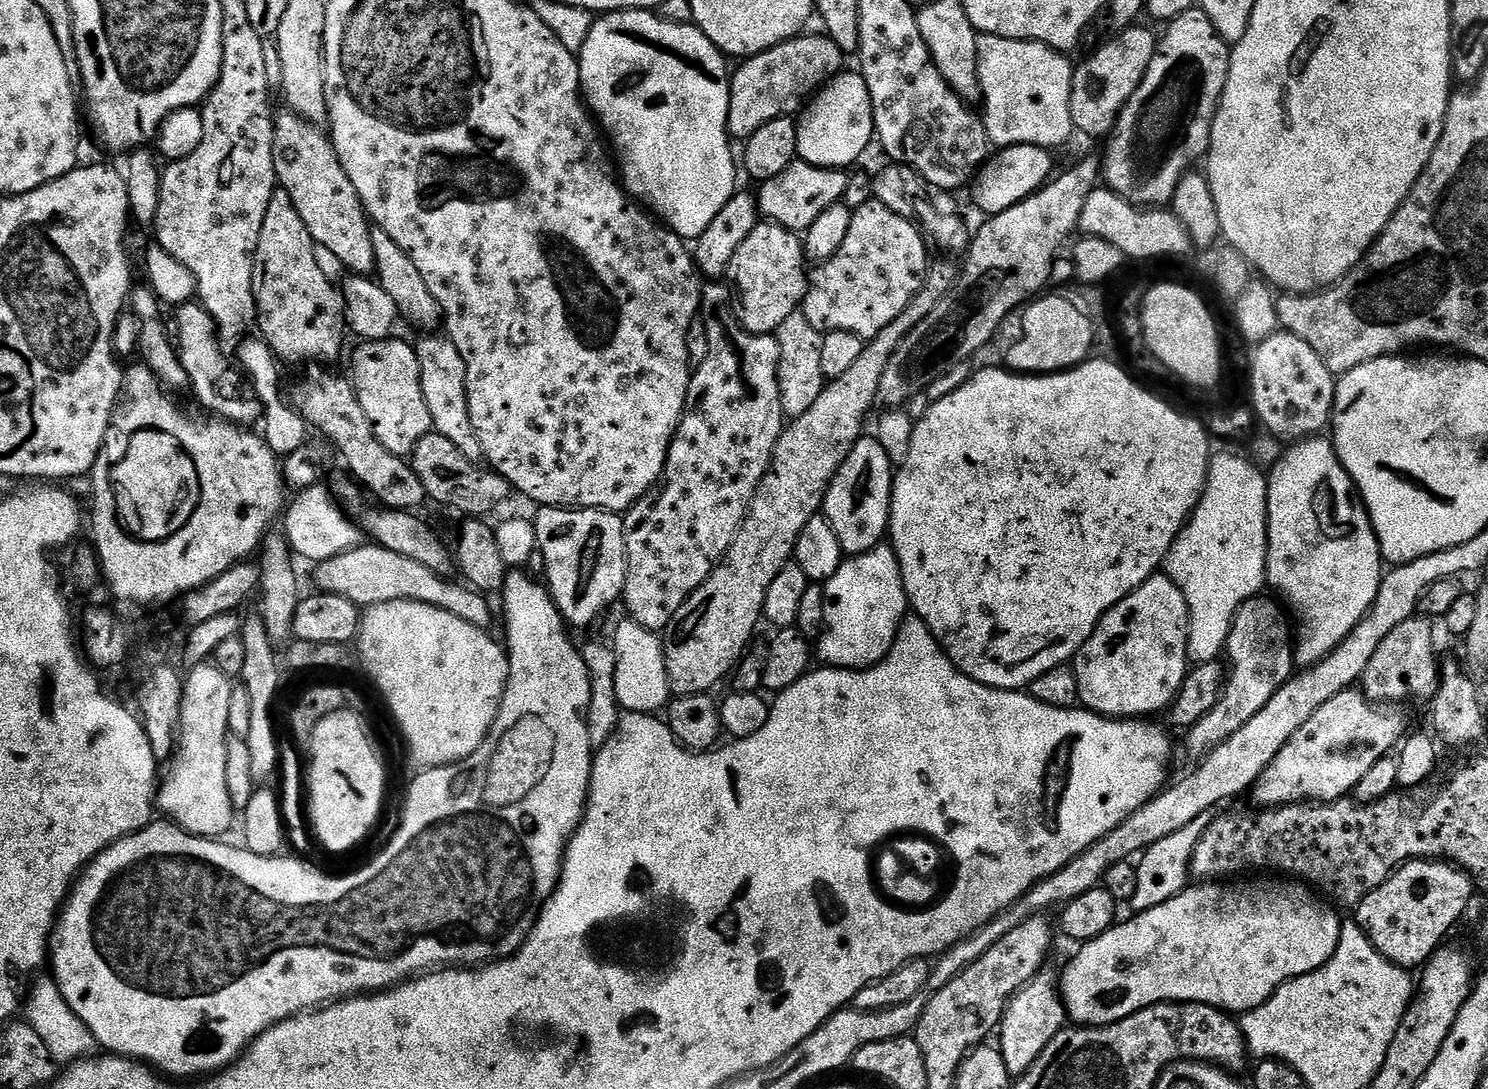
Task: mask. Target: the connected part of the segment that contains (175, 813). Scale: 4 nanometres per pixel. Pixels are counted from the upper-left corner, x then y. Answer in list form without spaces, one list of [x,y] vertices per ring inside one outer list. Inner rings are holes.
[[[215,662],[194,664],[187,669],[184,676],[184,693],[180,707],[180,730],[174,757],[170,762],[172,769],[168,777],[158,784],[158,808],[165,812],[167,819],[175,823],[177,828],[183,828],[191,836],[205,838],[223,837],[223,832],[232,828],[232,819],[237,819],[238,813],[232,809],[229,791],[226,790],[226,746],[230,729],[228,723],[232,720],[232,684],[233,681]]]

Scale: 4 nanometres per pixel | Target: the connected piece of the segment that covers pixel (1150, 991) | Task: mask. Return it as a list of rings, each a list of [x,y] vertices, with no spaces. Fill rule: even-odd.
[[[1268,878],[1272,880],[1248,880],[1245,884],[1240,882],[1196,882],[1184,889],[1179,894],[1169,895],[1161,904],[1153,906],[1149,912],[1140,912],[1133,920],[1117,922],[1108,928],[1098,938],[1087,941],[1084,948],[1064,968],[1064,976],[1059,977],[1060,997],[1064,1000],[1064,1010],[1067,1019],[1073,1025],[1085,1028],[1101,1028],[1107,1024],[1117,1024],[1122,1018],[1130,1018],[1143,1008],[1149,1008],[1155,1004],[1209,1004],[1212,1008],[1218,1008],[1228,1014],[1243,1014],[1252,1008],[1262,1006],[1278,991],[1288,980],[1310,974],[1318,970],[1332,957],[1334,950],[1340,941],[1342,919],[1335,912],[1327,899],[1321,898],[1309,885],[1297,882],[1292,878]]]

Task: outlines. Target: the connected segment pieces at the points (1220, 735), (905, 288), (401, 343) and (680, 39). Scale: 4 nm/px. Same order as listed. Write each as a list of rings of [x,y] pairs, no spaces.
[[[1268,594],[1250,598],[1242,602],[1234,614],[1226,645],[1224,693],[1213,709],[1186,732],[1188,748],[1196,758],[1226,742],[1230,734],[1238,734],[1238,730],[1242,730],[1242,726],[1246,726],[1246,722],[1250,722],[1250,718],[1254,718],[1254,714],[1258,714],[1258,710],[1262,710],[1262,706],[1266,706],[1266,702],[1270,702],[1270,698],[1274,698],[1280,687],[1294,675],[1294,632],[1285,609],[1271,598]]]
[[[875,198],[855,209],[846,242],[834,258],[817,263],[806,280],[802,311],[806,321],[822,333],[849,332],[861,338],[876,336],[918,294],[928,272],[926,236],[907,216],[899,216]]]
[[[365,340],[357,343],[352,356],[352,388],[356,391],[362,414],[374,430],[374,438],[390,450],[390,454],[411,457],[414,446],[422,442],[426,433],[433,431],[430,410],[422,394],[416,349],[404,340]]]
[[[625,10],[601,15],[593,23],[590,38],[586,38],[586,46],[582,46],[582,50],[578,53],[578,59],[582,99],[590,109],[591,115],[598,121],[603,135],[610,141],[610,148],[614,156],[614,151],[616,151],[617,157],[615,156],[615,159],[618,161],[618,172],[628,195],[639,201],[641,205],[646,206],[647,211],[653,217],[659,218],[685,241],[695,241],[696,237],[702,234],[702,230],[706,230],[706,226],[710,226],[710,222],[714,222],[718,210],[722,210],[722,206],[726,206],[726,202],[730,202],[730,198],[738,191],[738,185],[736,185],[738,160],[737,157],[736,160],[732,157],[731,146],[733,147],[733,145],[730,143],[728,135],[728,111],[730,110],[730,86],[732,82],[730,67],[728,68],[729,61],[724,53],[716,48],[714,42],[710,42],[710,38],[706,38],[706,34],[702,34],[702,30],[691,22],[676,24],[673,20],[666,20],[652,10]]]

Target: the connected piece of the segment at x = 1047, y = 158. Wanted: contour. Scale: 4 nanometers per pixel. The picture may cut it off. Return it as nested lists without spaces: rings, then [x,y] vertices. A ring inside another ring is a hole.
[[[1025,144],[1002,148],[989,155],[970,184],[974,203],[981,208],[985,217],[990,217],[1002,214],[1002,210],[1022,202],[1027,196],[1033,196],[1039,188],[1053,179],[1052,156],[1049,149]]]

